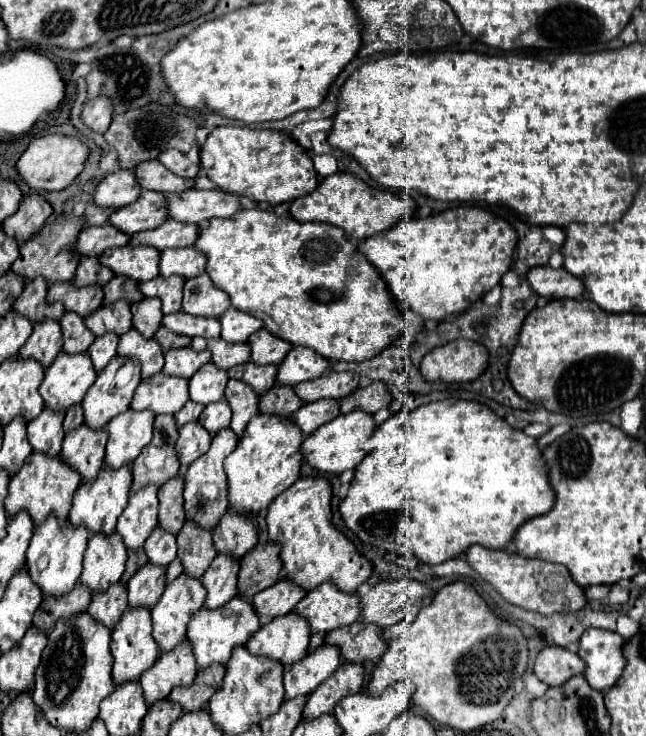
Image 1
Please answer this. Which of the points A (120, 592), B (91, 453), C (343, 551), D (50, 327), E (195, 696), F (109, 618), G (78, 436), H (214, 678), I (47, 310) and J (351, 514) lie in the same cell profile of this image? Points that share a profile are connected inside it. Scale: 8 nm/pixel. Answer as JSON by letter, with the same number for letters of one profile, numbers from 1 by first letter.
{"A":1,"B":2,"C":3,"D":4,"E":5,"F":1,"G":2,"H":5,"I":6,"J":7}

